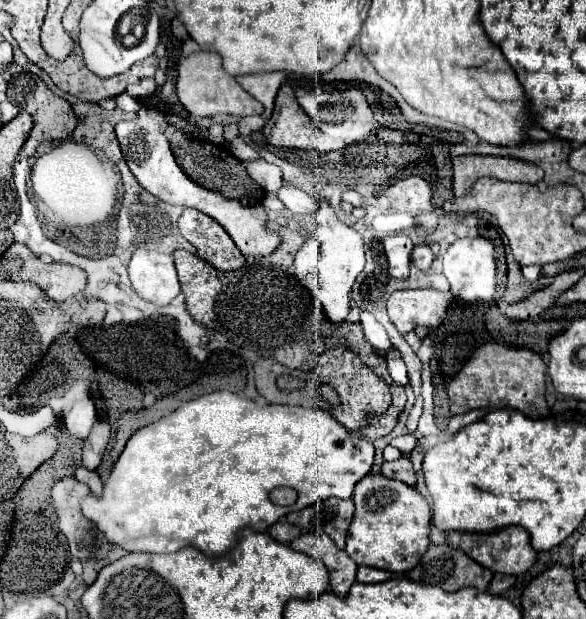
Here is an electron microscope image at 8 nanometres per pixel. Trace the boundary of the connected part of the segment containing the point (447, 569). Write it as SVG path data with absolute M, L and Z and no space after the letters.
M442 544L442 546L430 546L426 550L426 554L422 556L422 560L416 564L414 570L406 572L406 578L412 580L412 582L418 582L418 584L430 584L430 586L438 586L446 592L458 592L462 588L476 588L480 592L486 592L488 586L490 586L490 580L492 580L494 572L488 570L488 568L482 568L480 564L476 564L474 560L470 560L470 556L466 556L464 552L460 550L454 550L450 548L448 544Z

